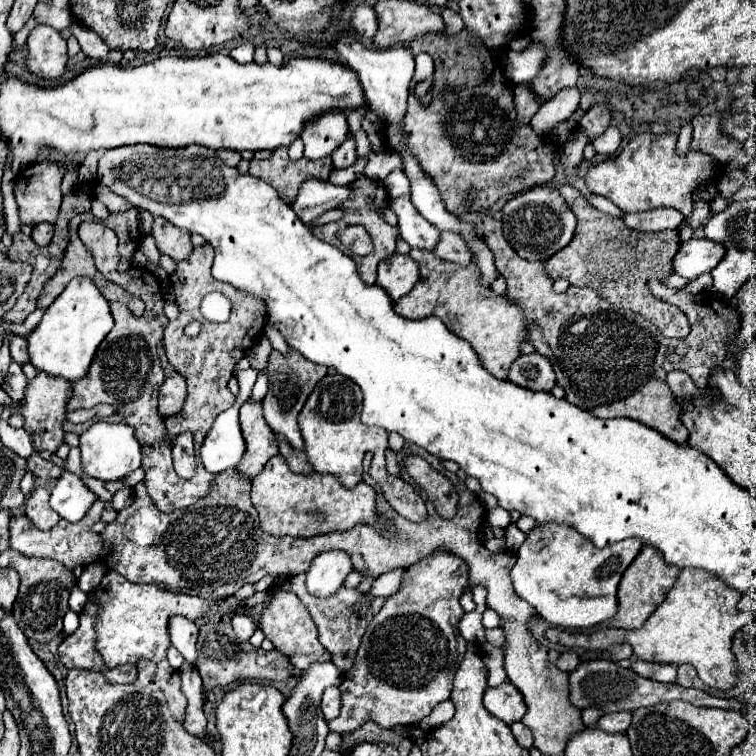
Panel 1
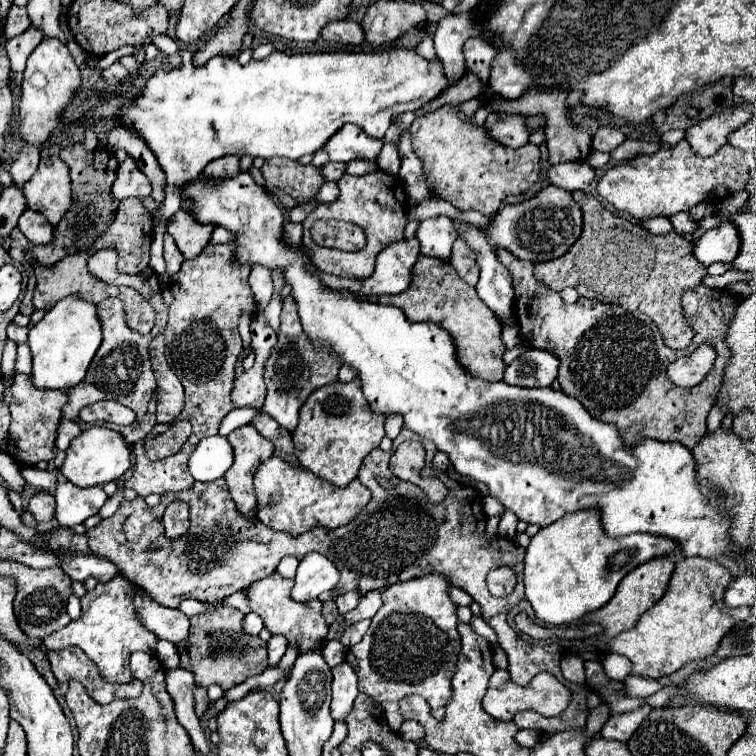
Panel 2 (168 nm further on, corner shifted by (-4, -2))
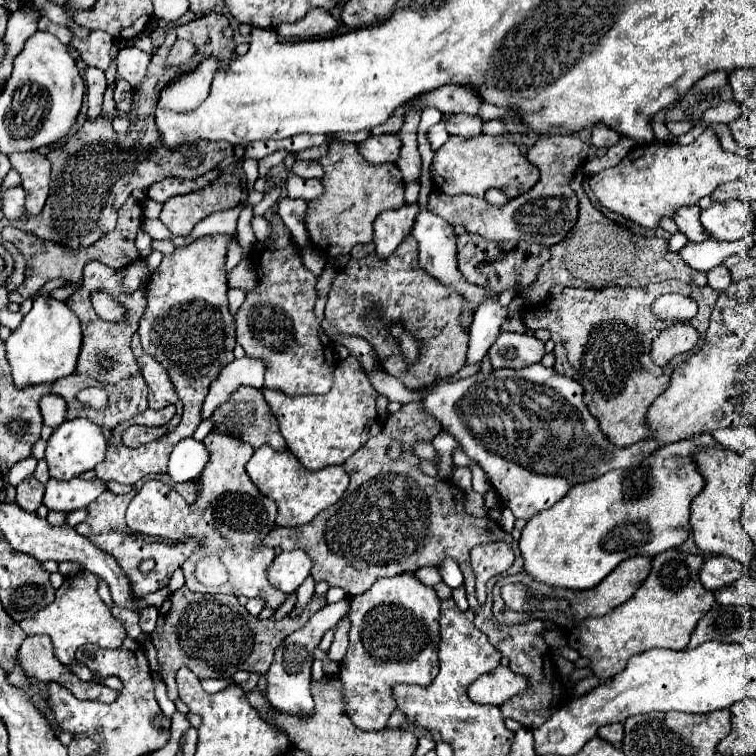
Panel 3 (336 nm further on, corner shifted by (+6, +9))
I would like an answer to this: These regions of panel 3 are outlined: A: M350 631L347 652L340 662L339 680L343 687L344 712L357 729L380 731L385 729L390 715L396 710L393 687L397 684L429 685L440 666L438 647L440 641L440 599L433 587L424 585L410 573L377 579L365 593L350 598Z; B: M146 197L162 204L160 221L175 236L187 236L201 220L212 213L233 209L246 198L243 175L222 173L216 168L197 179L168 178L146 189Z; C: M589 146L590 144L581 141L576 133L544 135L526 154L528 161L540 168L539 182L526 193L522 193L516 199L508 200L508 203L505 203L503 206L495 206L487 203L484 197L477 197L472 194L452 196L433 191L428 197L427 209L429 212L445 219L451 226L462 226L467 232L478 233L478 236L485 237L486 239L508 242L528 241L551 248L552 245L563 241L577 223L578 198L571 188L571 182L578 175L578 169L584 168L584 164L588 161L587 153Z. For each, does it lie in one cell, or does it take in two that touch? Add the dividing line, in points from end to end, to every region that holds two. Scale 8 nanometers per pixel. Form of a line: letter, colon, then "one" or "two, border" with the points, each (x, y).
A: one
B: two, border (220, 172), (205, 186), (189, 192), (175, 194), (161, 203)
C: one

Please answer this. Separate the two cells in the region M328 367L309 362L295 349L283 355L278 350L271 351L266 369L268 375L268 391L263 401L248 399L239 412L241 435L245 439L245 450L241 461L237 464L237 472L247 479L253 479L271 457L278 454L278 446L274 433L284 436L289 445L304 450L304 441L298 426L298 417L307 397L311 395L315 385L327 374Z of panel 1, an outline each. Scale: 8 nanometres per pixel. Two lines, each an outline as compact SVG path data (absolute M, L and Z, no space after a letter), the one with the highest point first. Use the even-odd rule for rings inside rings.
M295 349L283 355L278 350L271 351L266 369L268 375L268 391L262 401L262 412L265 421L274 433L284 436L289 445L304 450L304 441L298 426L298 417L307 397L311 395L315 385L327 374L328 367L309 362Z
M248 399L241 406L238 417L246 448L236 469L243 477L253 479L266 462L278 454L277 441L263 417L262 401Z

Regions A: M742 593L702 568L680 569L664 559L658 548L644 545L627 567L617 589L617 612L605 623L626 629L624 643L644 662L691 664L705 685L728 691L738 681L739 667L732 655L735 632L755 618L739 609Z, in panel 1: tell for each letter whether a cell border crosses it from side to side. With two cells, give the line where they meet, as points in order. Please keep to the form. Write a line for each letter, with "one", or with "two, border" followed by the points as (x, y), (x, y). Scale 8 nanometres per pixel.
A: two, border (680, 569), (664, 598), (641, 625), (626, 630)

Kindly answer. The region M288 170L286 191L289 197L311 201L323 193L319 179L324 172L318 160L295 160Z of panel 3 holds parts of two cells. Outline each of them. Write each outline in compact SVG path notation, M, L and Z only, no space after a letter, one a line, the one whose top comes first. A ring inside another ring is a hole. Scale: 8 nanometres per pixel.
M295 160L292 166L288 167L289 173L294 173L303 179L318 178L323 176L323 169L318 160Z
M294 173L287 176L286 191L289 197L304 201L316 200L323 193L323 184L318 178L303 179Z

